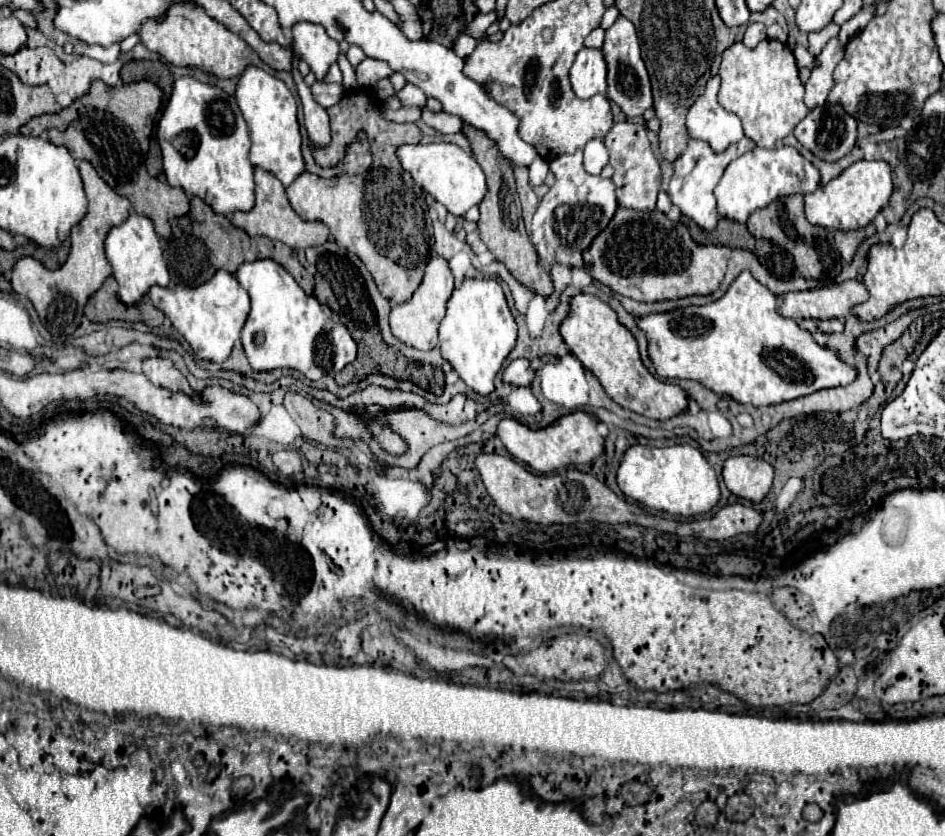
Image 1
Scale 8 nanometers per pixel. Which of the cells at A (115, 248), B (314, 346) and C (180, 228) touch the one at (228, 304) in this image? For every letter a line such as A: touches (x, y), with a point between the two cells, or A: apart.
A: touches (157, 285)
B: touches (249, 299)
C: touches (205, 280)

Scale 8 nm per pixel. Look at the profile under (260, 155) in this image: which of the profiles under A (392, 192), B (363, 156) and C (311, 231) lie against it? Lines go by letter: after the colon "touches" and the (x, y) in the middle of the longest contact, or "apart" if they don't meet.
A: touches (295, 178)
B: touches (300, 133)
C: touches (273, 174)

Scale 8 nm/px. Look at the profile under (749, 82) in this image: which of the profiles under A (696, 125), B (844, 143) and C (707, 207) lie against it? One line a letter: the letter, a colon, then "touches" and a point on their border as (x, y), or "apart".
A: touches (728, 109)
B: touches (800, 121)
C: touches (751, 139)

